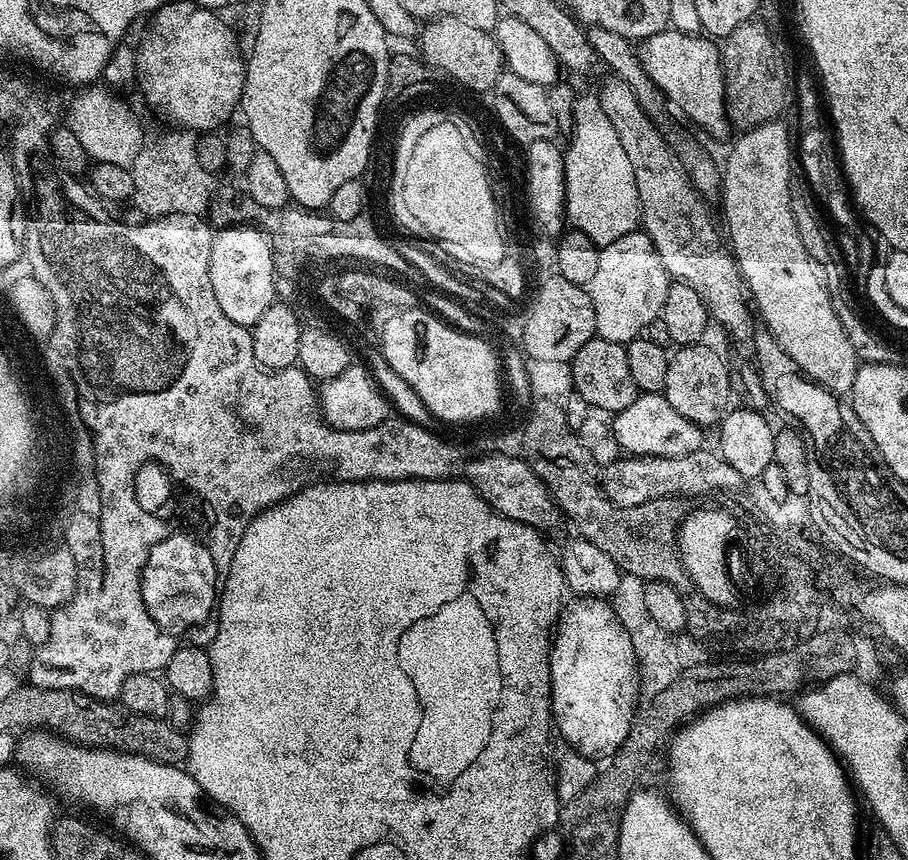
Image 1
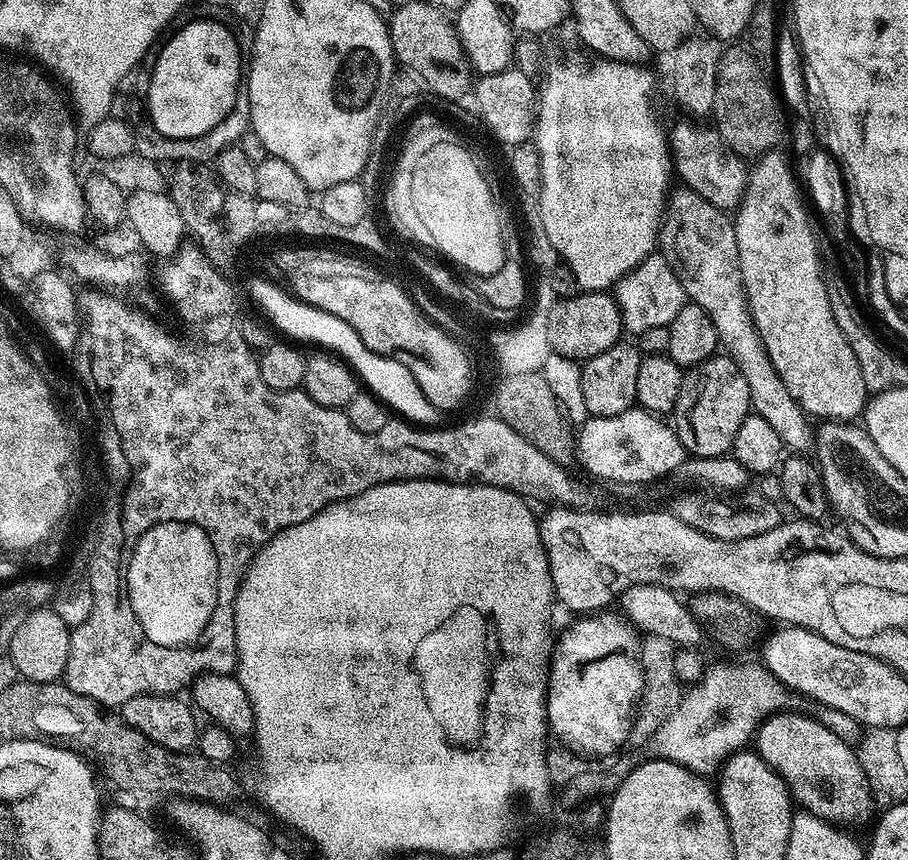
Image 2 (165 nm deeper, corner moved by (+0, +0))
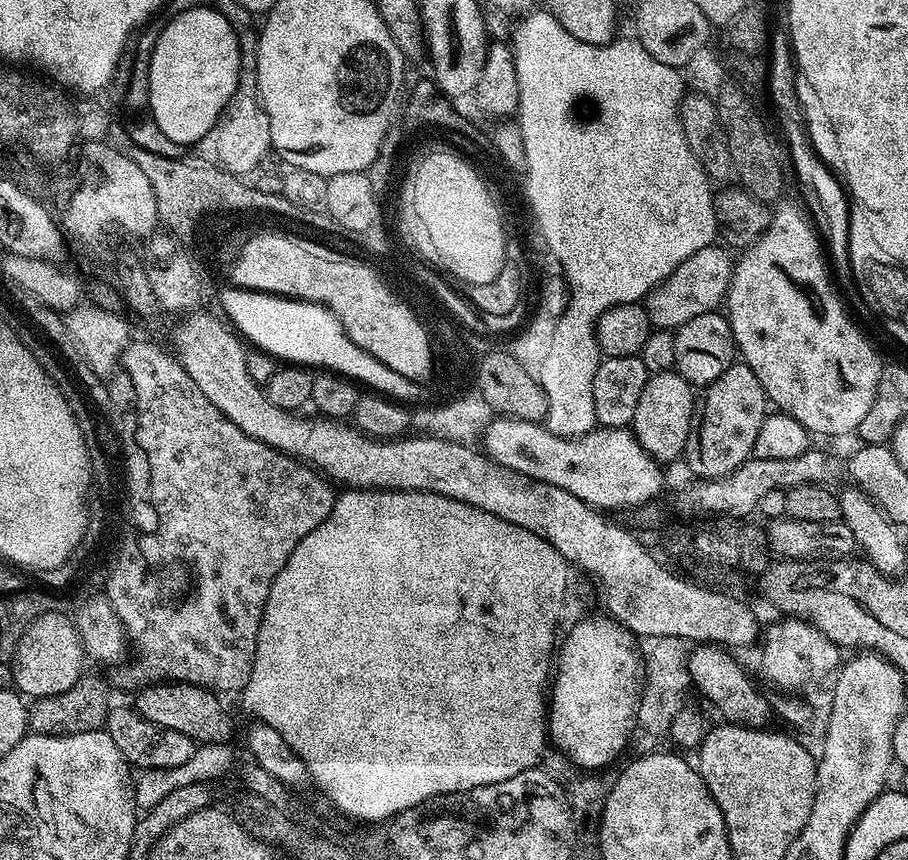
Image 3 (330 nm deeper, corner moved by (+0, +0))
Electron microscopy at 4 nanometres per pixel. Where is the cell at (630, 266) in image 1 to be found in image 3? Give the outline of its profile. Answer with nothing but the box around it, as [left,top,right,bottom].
[646,246,734,330]

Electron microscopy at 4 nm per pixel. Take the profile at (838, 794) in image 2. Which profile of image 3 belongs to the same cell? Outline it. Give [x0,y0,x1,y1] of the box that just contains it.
[688,644,770,728]

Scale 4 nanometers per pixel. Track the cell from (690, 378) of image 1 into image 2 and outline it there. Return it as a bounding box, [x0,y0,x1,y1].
[674,354,751,458]

